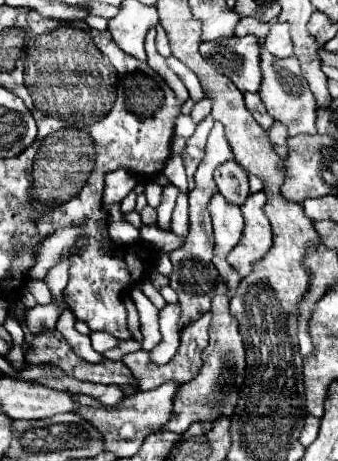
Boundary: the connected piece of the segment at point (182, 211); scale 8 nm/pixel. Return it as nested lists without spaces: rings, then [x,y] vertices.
[[[179,193],[177,205],[172,213],[170,230],[177,237],[185,237],[189,232],[189,204],[187,193]]]

